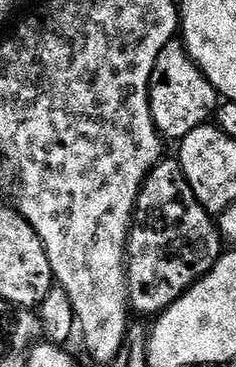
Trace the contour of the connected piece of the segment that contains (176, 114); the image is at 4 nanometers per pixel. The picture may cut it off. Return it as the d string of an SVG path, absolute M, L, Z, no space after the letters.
M174 39L159 51L155 67L149 76L149 115L153 126L162 138L170 137L173 143L180 142L195 127L206 124L214 116L219 104L219 94L213 84L201 74L201 68L192 61L180 40Z

